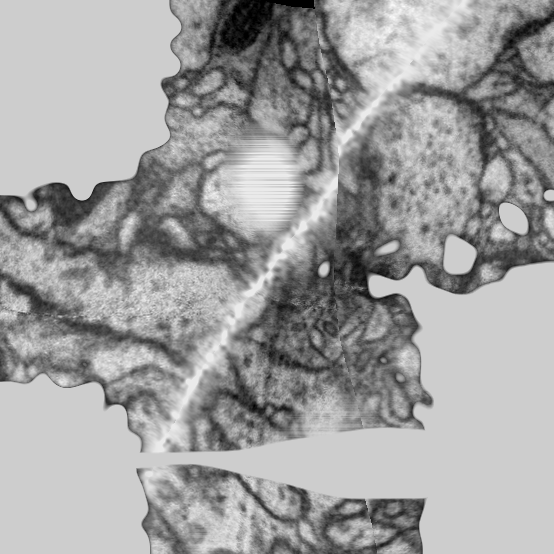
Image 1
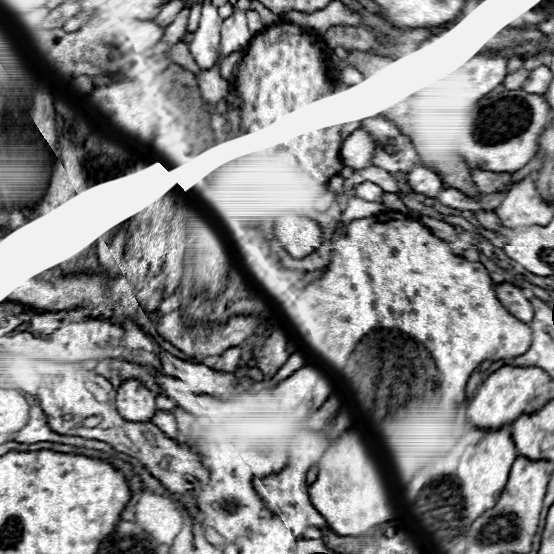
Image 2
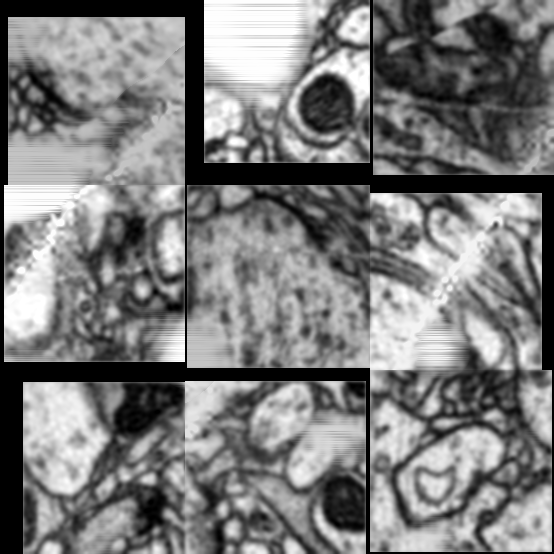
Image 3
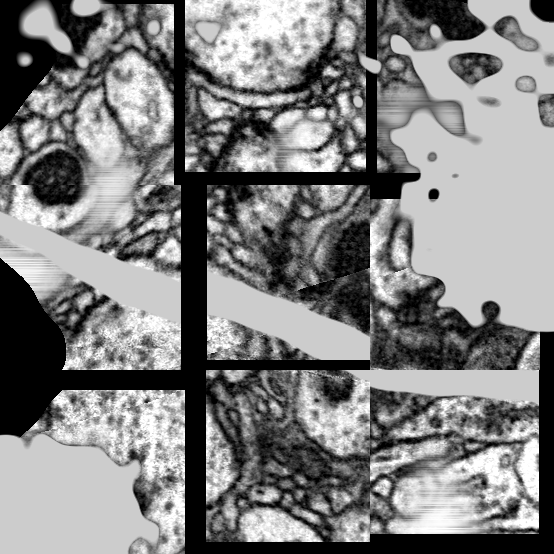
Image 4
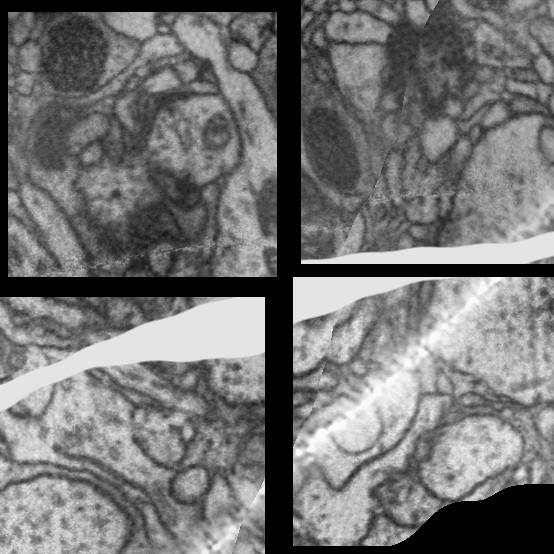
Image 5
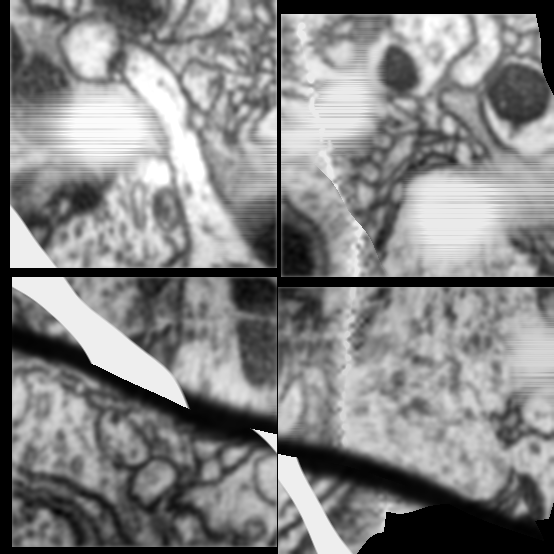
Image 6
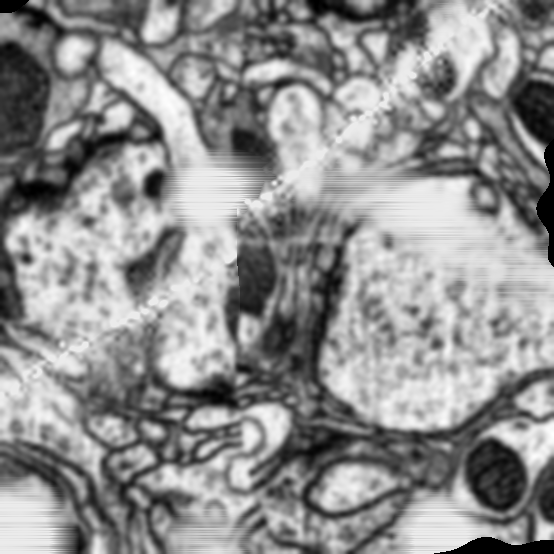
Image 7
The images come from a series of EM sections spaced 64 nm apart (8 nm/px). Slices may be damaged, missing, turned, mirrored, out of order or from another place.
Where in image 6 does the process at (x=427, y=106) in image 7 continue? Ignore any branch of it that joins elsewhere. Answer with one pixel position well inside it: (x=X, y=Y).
(x=408, y=104)

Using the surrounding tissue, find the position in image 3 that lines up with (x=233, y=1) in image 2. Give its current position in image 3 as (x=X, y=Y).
(x=40, y=115)

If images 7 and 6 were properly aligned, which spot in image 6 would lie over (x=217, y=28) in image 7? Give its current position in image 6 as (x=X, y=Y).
(x=221, y=32)

